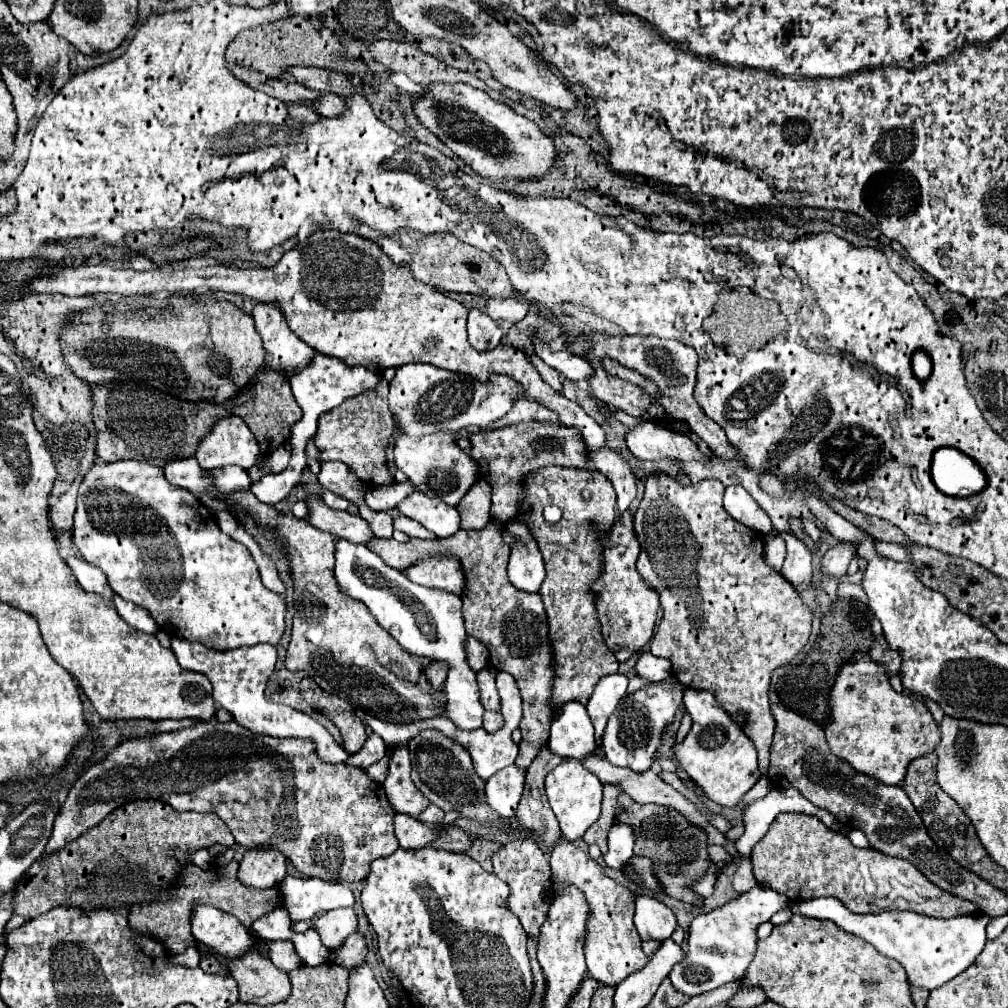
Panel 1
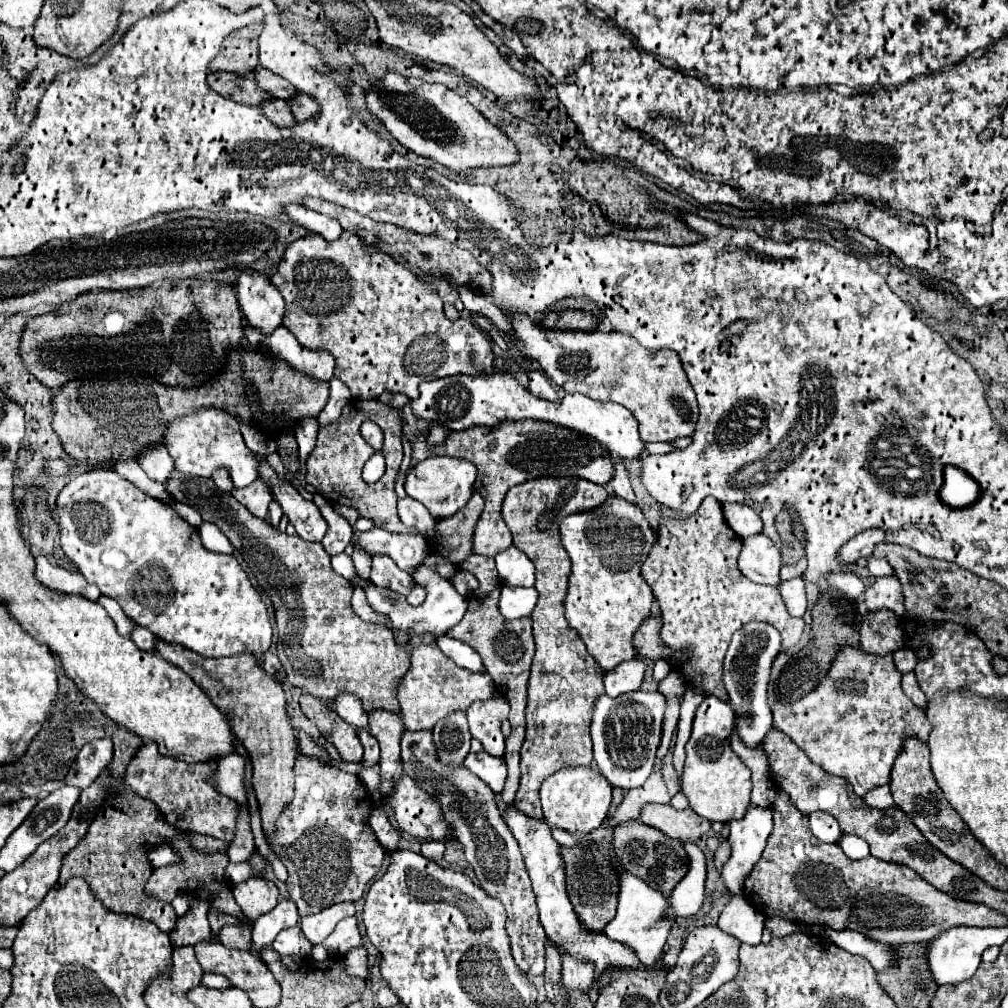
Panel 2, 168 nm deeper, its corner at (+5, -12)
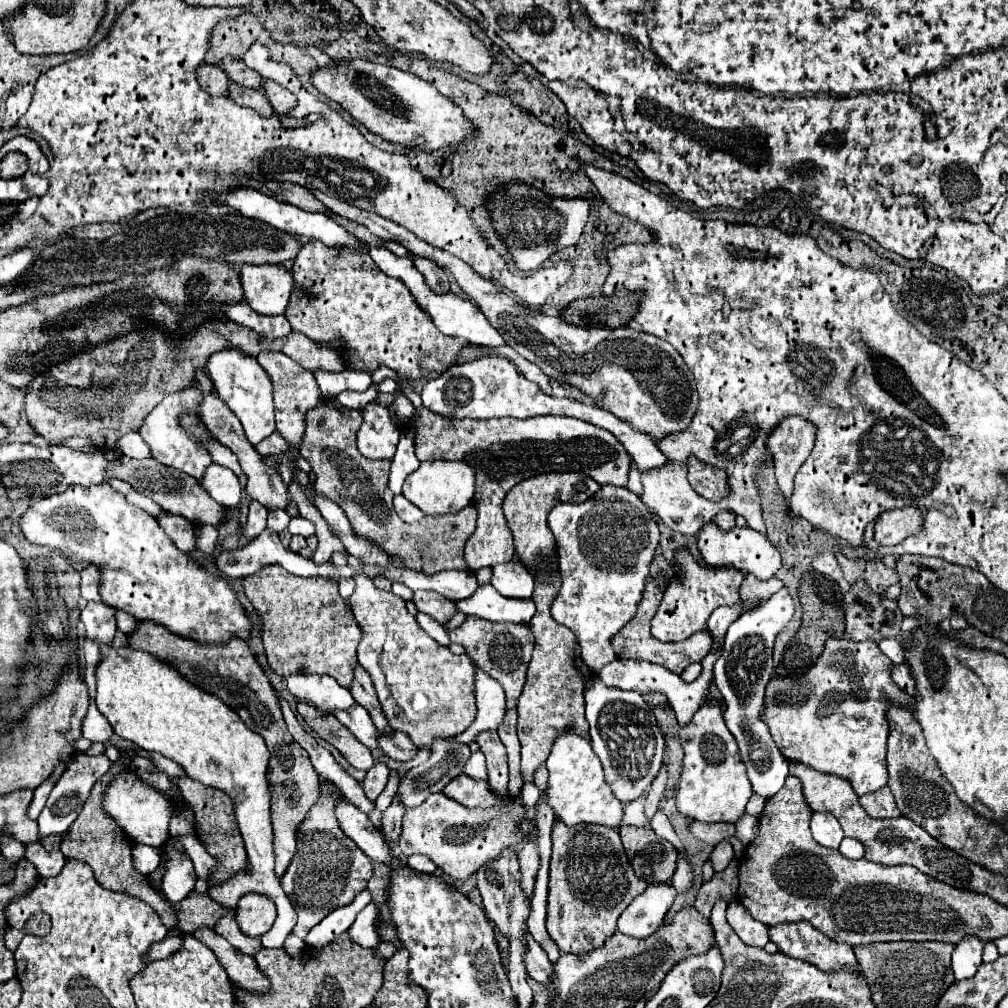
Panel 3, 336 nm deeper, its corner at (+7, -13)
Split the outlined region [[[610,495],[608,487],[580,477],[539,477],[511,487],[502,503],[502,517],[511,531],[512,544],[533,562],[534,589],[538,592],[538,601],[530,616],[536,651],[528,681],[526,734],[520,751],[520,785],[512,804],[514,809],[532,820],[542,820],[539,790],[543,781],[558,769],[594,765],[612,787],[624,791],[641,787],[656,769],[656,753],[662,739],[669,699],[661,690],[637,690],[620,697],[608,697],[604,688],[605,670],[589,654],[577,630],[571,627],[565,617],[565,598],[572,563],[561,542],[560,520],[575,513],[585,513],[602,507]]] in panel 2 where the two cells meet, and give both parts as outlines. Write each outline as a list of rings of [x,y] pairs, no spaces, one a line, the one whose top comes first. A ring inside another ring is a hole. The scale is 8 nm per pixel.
[[[539,477],[511,487],[502,503],[502,517],[511,531],[512,544],[533,562],[534,589],[538,592],[538,601],[530,616],[536,651],[528,681],[526,734],[520,751],[520,785],[512,804],[514,809],[526,817],[531,817],[532,820],[543,818],[539,790],[547,777],[564,767],[590,767],[594,762],[590,725],[595,703],[605,694],[606,672],[599,666],[595,657],[589,654],[577,630],[571,627],[565,617],[565,598],[568,593],[572,563],[561,542],[560,520],[575,513],[585,513],[602,507],[610,495],[611,491],[608,487],[591,483],[580,477]]]
[[[637,690],[615,698],[604,694],[595,703],[590,725],[593,765],[612,787],[624,791],[641,787],[653,774],[657,748],[662,739],[667,700],[661,690]]]

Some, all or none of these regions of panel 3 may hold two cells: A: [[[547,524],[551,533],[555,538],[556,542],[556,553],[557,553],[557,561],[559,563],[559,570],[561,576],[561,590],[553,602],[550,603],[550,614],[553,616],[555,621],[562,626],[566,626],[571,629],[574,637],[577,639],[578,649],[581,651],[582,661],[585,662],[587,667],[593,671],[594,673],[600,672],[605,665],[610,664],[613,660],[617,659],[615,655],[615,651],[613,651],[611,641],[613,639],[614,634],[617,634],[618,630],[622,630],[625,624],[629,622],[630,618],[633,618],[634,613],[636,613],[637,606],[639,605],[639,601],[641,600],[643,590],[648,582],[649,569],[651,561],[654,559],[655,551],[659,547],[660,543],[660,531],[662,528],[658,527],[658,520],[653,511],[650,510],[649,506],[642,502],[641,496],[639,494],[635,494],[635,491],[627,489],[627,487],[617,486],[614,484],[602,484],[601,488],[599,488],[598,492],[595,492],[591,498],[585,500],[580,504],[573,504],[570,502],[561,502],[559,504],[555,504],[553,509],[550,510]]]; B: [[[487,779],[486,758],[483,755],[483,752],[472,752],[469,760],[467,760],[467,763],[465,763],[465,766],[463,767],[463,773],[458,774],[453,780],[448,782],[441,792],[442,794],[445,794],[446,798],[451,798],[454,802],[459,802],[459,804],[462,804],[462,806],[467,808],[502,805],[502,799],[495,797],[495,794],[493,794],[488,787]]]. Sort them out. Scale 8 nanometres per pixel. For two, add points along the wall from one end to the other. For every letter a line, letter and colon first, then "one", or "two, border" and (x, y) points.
A: one
B: two, border (463, 773), (475, 779), (484, 779), (486, 781)

